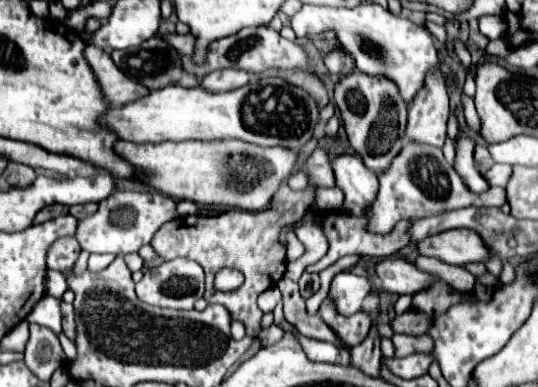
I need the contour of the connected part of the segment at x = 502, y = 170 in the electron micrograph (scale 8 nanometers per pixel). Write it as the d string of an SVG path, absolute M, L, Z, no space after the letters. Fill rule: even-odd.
M494 165L488 173L484 173L484 179L490 183L490 187L506 187L510 175L512 175L510 165Z

